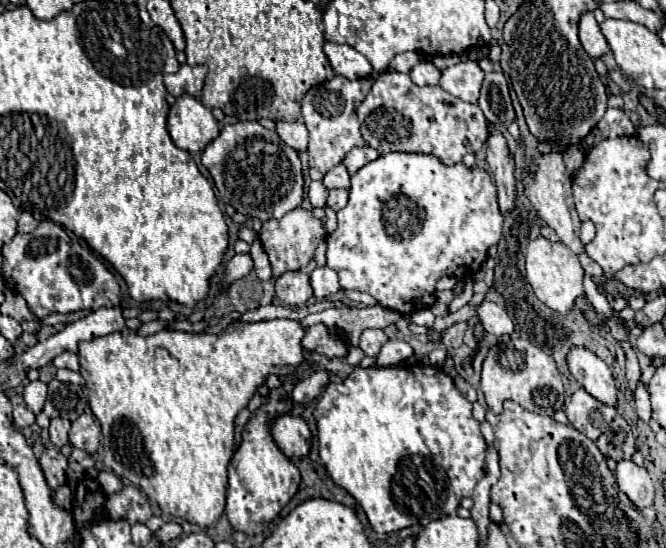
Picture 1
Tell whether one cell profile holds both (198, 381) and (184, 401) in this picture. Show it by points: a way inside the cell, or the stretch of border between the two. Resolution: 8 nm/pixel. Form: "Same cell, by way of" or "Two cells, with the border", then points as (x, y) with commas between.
Same cell, by way of (186, 388)

